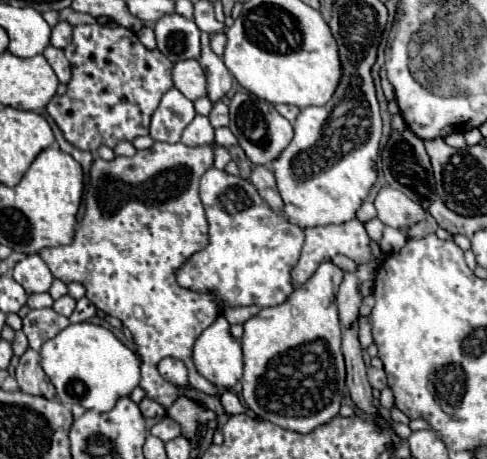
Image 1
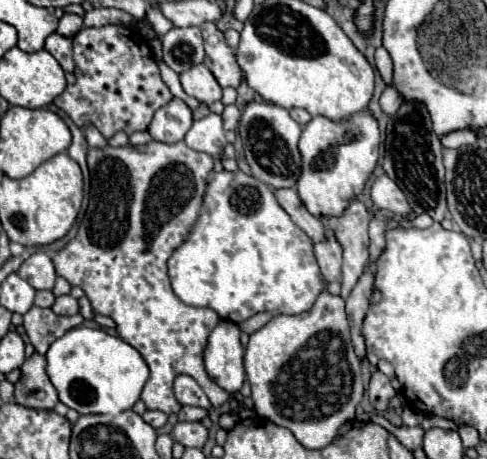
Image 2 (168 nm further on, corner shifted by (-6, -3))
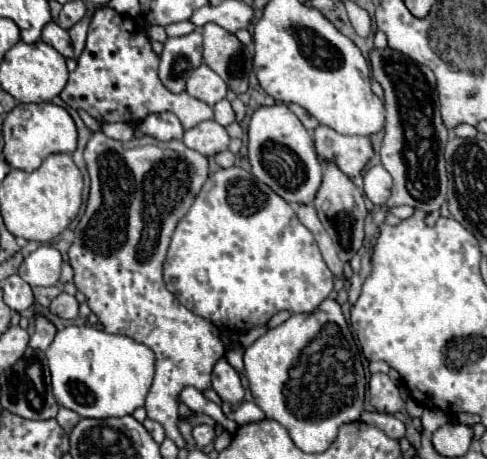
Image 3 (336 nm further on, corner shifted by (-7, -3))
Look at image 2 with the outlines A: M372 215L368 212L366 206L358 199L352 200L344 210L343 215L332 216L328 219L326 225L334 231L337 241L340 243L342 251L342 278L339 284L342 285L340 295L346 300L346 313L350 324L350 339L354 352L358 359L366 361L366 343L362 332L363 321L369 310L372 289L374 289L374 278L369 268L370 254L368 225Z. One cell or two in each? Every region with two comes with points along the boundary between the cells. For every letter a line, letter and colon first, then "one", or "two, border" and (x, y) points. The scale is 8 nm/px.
A: two, border (368, 266), (359, 276), (346, 300)

